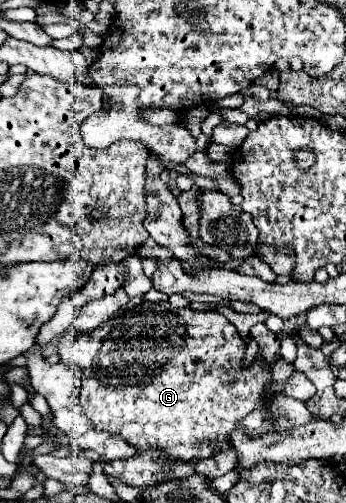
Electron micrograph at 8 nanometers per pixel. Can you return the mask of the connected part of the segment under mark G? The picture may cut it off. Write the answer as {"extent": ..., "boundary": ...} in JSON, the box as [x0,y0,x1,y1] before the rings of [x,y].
{"extent":[59,301,271,461],"boundary":[[[141,301],[115,313],[91,333],[67,333],[59,343],[59,353],[63,363],[77,365],[83,371],[79,399],[95,429],[123,437],[137,451],[161,449],[165,457],[183,461],[209,459],[233,447],[233,423],[245,417],[243,411],[259,409],[267,413],[271,409],[271,399],[265,397],[271,385],[271,369],[263,367],[261,349],[257,351],[255,363],[243,367],[247,343],[237,333],[237,327],[217,311],[175,309],[169,301]]]}

